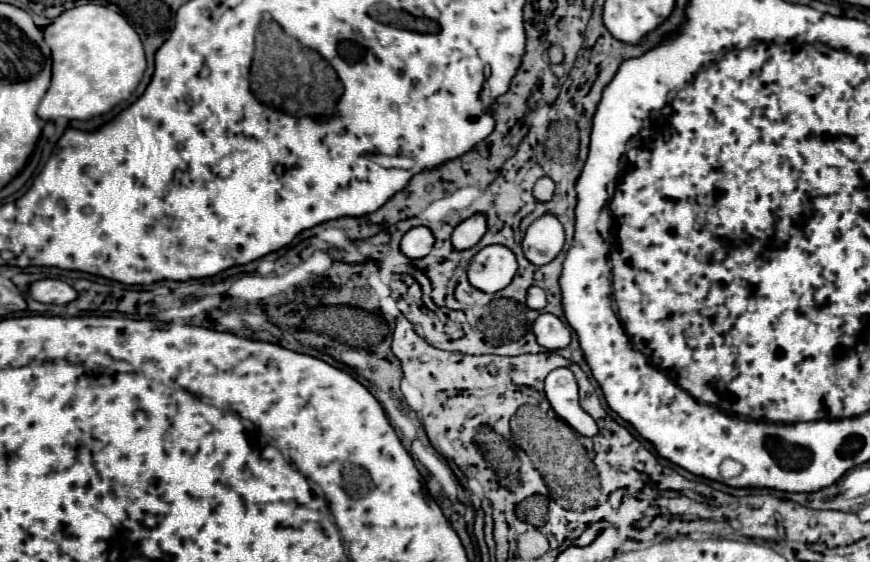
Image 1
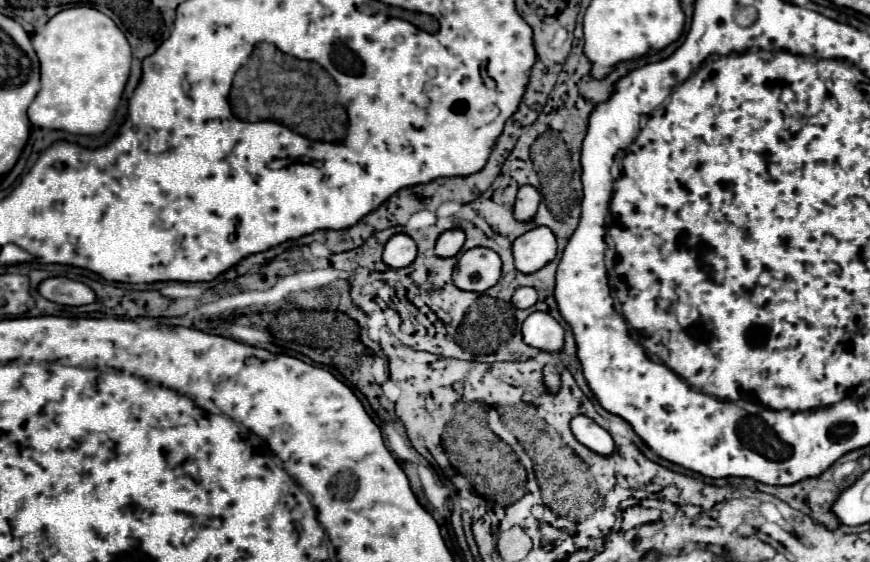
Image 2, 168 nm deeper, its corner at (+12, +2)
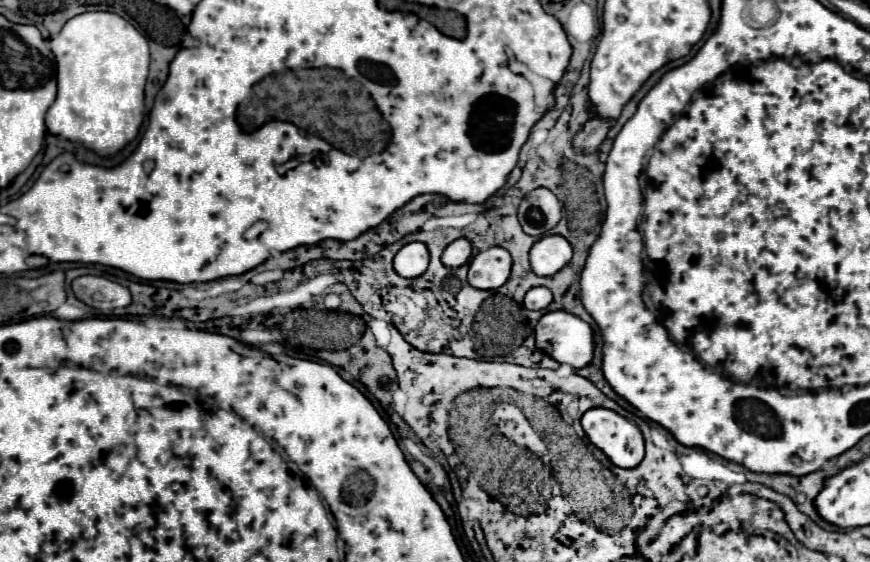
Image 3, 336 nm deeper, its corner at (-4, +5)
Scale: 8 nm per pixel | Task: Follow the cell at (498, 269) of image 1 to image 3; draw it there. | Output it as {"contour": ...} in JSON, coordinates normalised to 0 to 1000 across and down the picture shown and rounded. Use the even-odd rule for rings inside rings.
{"contour":[[[575,438],[554,445],[540,466],[538,505],[549,516],[575,512],[586,491],[586,473],[589,473],[589,459],[584,445]]]}

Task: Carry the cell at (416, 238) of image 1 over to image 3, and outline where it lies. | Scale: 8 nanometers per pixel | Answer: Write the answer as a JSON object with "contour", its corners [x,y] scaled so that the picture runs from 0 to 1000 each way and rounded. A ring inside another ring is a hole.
{"contour":[[[471,431],[453,456],[453,480],[462,495],[480,495],[490,484],[492,463],[492,441],[485,431]]]}

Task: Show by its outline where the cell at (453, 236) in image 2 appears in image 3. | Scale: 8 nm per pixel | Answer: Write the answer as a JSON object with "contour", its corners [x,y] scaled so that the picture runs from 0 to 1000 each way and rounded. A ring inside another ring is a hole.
{"contour":[[[526,423],[510,445],[508,470],[513,477],[529,477],[538,470],[540,459],[543,459],[543,434],[536,423]]]}

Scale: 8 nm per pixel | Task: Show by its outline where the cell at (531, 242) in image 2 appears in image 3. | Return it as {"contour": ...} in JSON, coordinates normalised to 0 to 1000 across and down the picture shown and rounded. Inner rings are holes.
{"contour":[[[641,416],[621,423],[609,445],[609,473],[616,491],[634,491],[657,459],[657,438]]]}

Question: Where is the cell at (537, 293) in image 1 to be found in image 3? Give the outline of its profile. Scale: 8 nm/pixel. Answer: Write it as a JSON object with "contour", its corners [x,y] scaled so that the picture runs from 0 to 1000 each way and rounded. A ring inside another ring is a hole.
{"contour":[[[609,512],[602,527],[605,552],[625,552],[634,537],[634,520],[630,512]]]}

